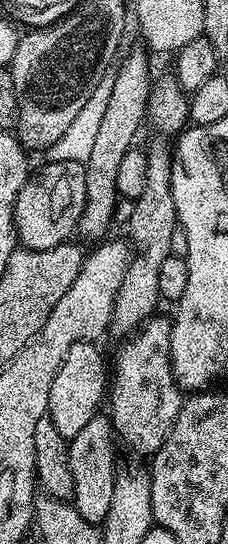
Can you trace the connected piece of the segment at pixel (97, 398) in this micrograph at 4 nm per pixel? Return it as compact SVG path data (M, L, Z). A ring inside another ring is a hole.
M96 342L71 345L55 373L55 381L51 381L47 417L55 421L55 429L63 433L66 441L73 439L91 417L99 414L107 399L107 359L105 363L97 346Z

